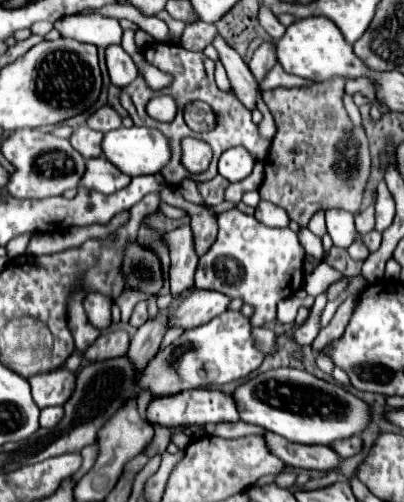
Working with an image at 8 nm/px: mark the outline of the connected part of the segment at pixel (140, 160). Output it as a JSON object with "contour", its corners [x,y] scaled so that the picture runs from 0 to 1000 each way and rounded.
{"contour":[[[342,251],[292,255],[292,259],[257,267],[252,303],[287,335],[297,335],[297,343],[307,343],[317,351],[386,347],[386,343],[396,343],[396,335],[406,335],[421,323],[421,307],[426,307],[421,283],[411,279],[411,271],[401,271],[401,263],[391,263],[381,255],[342,255]]]}

